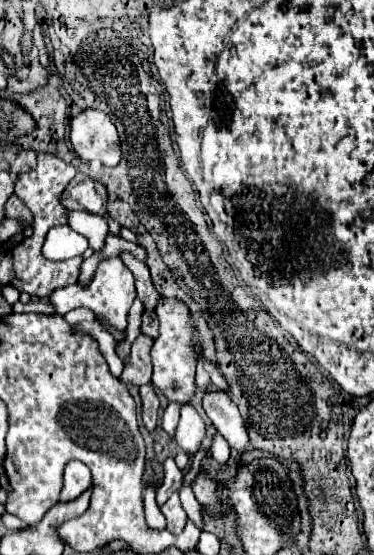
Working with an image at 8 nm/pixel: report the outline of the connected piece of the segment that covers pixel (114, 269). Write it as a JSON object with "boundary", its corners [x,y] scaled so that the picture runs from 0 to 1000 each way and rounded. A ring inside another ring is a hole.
{"boundary":[[[307,463],[297,468],[275,468],[259,479],[238,512],[190,512],[174,519],[150,521],[126,541],[142,548],[147,562],[158,562],[158,566],[179,566],[195,555],[227,551],[227,555],[249,559],[259,566],[259,573],[270,573],[270,569],[286,573],[307,591],[318,591],[329,598],[340,587],[340,562],[361,537],[366,537],[366,530],[361,530],[356,494],[324,472],[324,465]]]}

